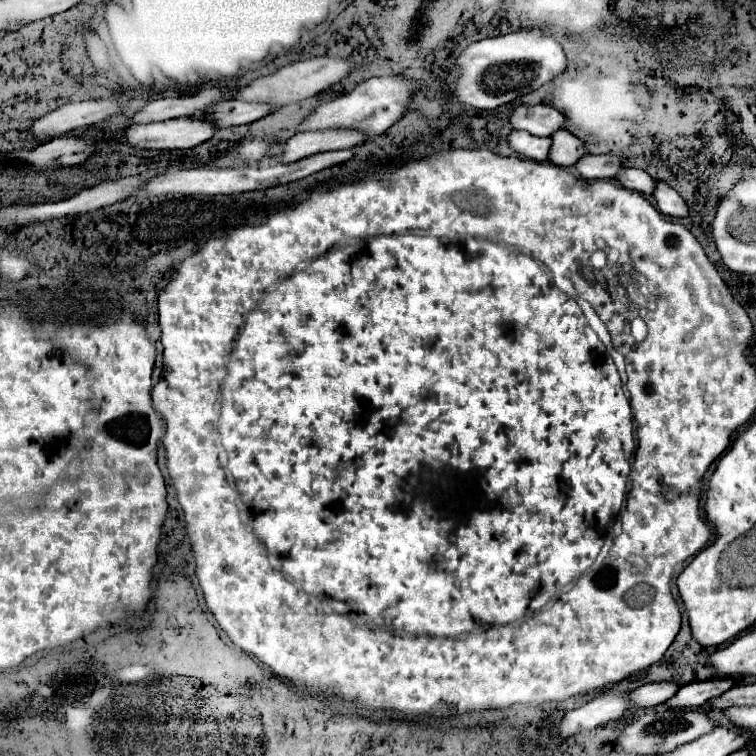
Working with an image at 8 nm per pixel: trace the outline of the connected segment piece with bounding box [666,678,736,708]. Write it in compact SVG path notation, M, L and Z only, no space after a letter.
M710 678L700 682L684 684L674 698L670 698L666 704L672 708L700 708L706 706L712 698L722 696L726 690L730 690L736 682L732 678Z

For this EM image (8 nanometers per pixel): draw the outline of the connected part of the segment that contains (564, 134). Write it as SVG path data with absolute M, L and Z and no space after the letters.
M558 130L552 136L552 148L550 148L550 162L556 166L574 166L582 156L586 156L588 150L580 138L576 138L568 130Z

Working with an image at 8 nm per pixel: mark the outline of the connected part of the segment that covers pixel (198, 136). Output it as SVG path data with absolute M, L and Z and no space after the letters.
M178 118L154 124L136 124L126 132L126 142L138 148L194 148L210 140L216 132L216 124L210 118Z

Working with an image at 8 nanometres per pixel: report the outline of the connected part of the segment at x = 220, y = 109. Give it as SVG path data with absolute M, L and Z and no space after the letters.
M230 100L226 104L216 104L202 116L210 116L218 126L238 126L260 120L272 110L274 108L270 108L270 104L246 104L242 100Z

